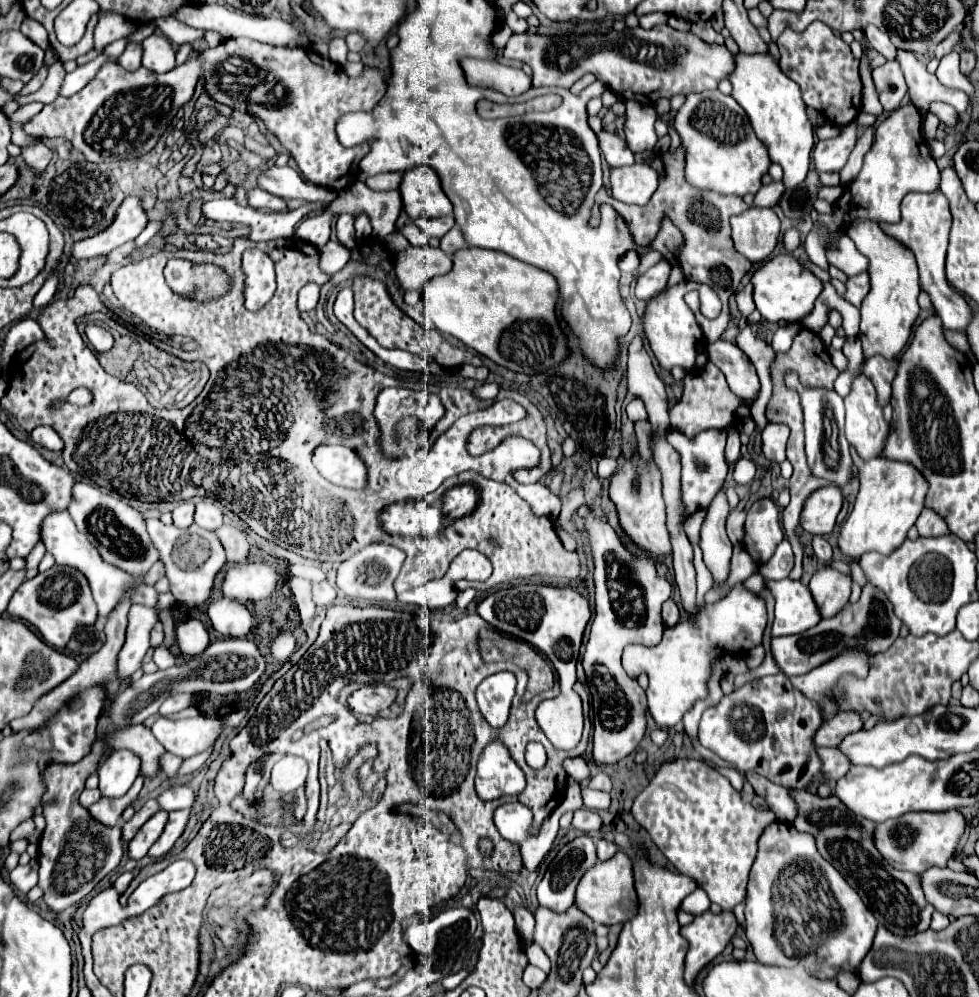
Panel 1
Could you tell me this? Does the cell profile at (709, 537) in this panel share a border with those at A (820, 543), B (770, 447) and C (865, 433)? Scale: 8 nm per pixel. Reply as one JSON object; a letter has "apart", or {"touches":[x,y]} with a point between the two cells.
{"A":"apart","B":"apart","C":"apart"}

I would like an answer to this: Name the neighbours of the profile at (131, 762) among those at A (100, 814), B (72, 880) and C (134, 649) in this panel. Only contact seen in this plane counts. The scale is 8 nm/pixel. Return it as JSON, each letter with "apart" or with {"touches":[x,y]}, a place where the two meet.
{"A":{"touches":[125,793]},"B":{"touches":[100,764]},"C":"apart"}

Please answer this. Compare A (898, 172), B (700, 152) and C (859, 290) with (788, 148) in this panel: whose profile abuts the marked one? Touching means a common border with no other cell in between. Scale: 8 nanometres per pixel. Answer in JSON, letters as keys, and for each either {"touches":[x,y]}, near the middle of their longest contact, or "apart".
{"A":"apart","B":{"touches":[752,127]},"C":"apart"}

